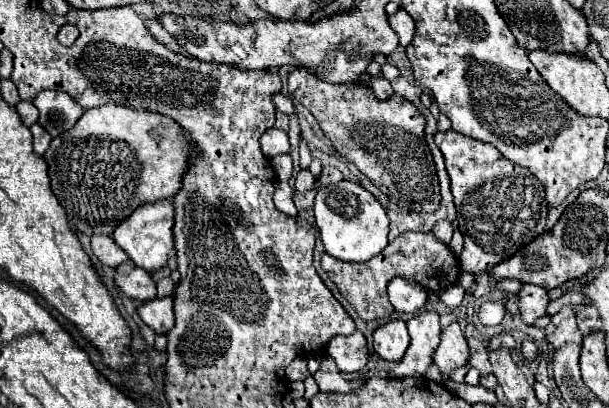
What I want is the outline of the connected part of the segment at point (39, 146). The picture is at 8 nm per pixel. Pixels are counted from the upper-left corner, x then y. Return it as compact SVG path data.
M34 124L34 126L30 126L30 132L32 132L32 136L34 136L34 152L36 154L44 154L46 150L48 150L48 146L50 146L50 134L46 132L46 130L42 130L42 126L40 124Z

